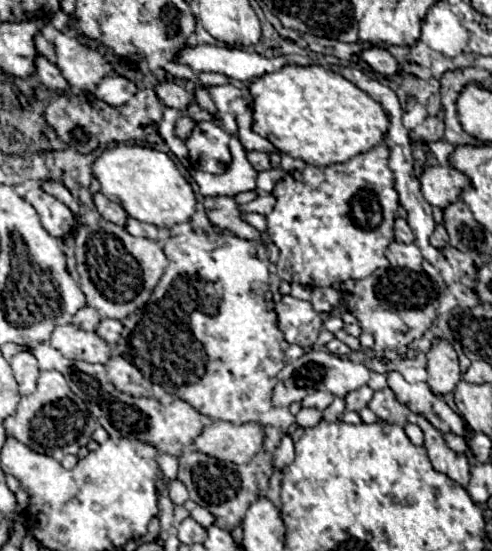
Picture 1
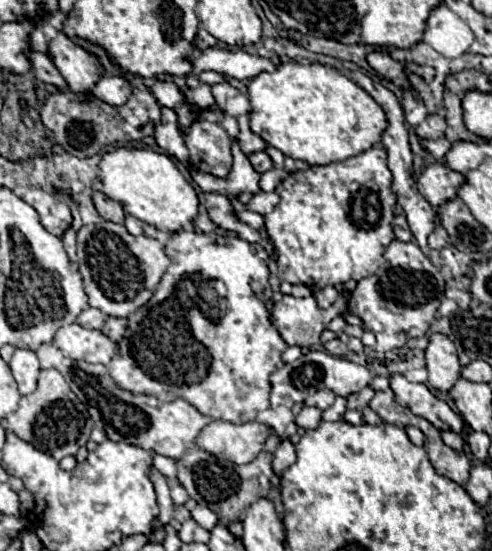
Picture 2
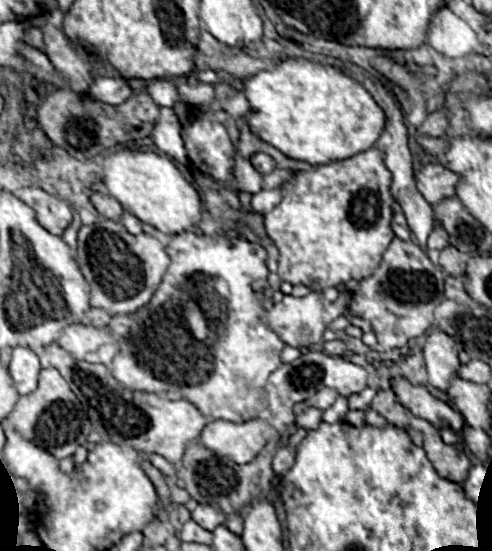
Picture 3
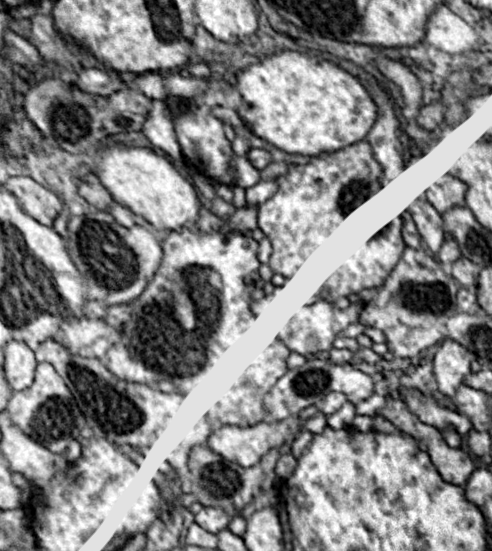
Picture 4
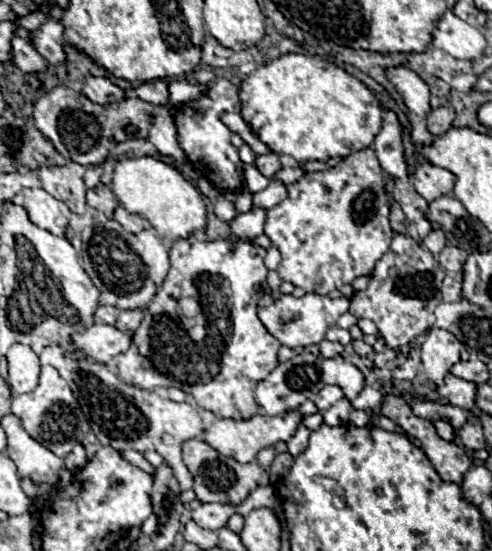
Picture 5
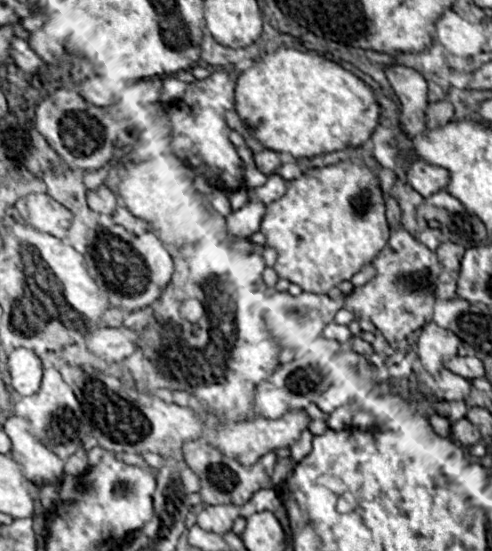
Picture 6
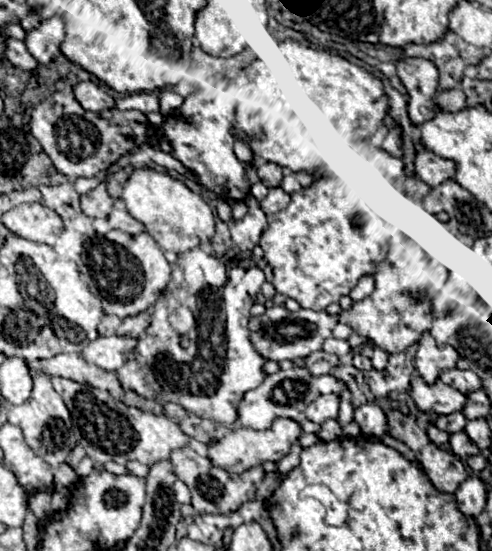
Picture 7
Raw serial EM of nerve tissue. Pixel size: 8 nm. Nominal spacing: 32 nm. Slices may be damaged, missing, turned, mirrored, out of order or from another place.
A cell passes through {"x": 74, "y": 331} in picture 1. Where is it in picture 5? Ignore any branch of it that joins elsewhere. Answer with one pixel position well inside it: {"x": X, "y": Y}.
{"x": 104, "y": 344}

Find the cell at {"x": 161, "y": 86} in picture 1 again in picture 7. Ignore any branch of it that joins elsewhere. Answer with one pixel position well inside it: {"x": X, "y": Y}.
{"x": 146, "y": 103}

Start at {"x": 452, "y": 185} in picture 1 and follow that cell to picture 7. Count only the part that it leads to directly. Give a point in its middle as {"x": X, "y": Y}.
{"x": 435, "y": 171}

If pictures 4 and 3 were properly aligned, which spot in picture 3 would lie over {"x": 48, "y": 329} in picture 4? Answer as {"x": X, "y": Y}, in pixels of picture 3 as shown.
{"x": 53, "y": 334}

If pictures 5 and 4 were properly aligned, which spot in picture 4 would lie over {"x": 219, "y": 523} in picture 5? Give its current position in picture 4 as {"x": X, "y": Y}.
{"x": 222, "y": 526}

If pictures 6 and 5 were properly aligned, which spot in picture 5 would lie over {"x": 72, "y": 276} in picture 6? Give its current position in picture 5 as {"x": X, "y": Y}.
{"x": 69, "y": 273}

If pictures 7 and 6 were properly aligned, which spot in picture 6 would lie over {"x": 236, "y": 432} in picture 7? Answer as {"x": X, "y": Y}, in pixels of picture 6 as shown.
{"x": 248, "y": 420}

